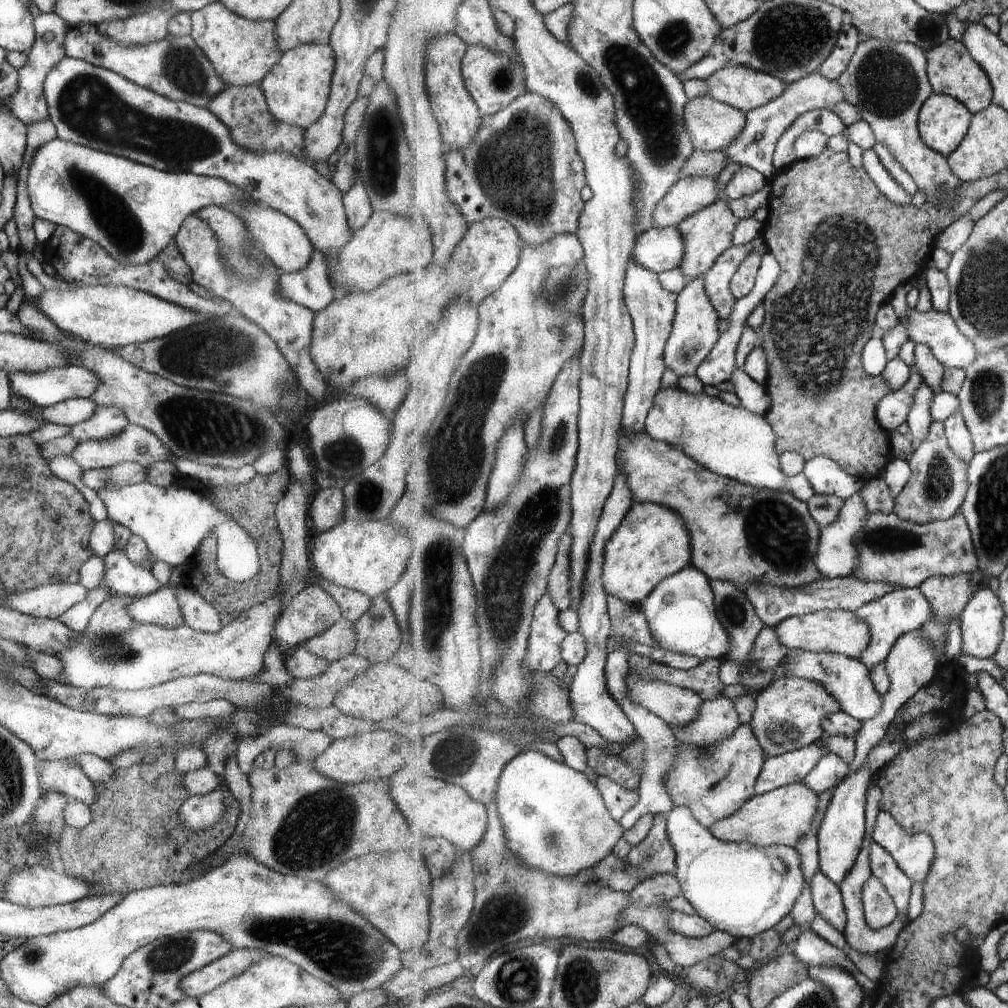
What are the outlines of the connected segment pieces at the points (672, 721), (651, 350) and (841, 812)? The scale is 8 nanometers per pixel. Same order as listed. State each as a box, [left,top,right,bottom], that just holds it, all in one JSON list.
[[627,675,703,729],[622,253,678,433],[817,760,874,885]]

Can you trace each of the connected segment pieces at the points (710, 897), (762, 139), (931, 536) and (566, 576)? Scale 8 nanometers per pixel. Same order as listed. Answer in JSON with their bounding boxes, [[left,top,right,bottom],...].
[[667,805,807,939],[721,71,845,183],[851,512,985,588],[548,531,571,611]]

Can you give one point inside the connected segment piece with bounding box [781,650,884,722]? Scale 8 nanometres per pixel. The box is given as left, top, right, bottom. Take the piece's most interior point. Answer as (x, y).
(850, 680)

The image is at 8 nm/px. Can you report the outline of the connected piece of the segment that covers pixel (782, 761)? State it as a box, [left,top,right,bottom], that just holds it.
[756,743,829,795]

